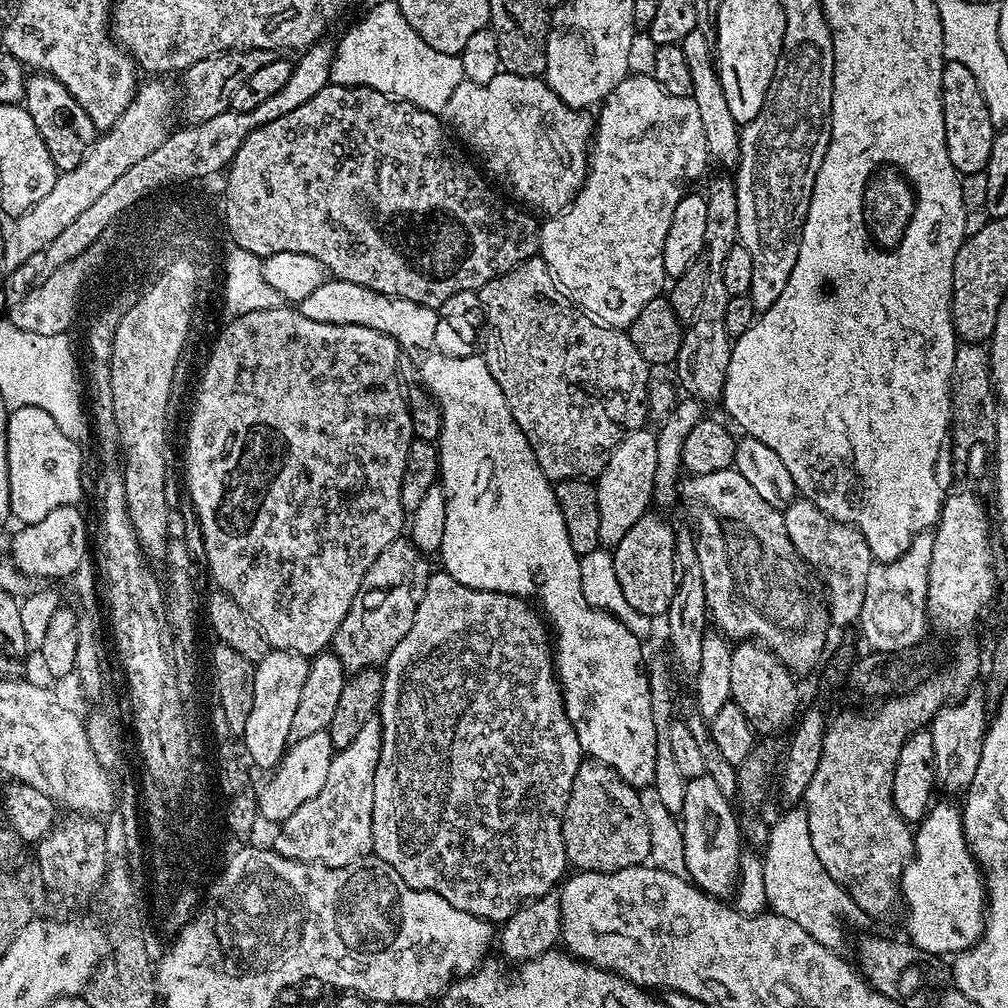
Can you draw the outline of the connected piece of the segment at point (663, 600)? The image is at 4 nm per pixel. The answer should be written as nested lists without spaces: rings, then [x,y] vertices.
[[[646,513],[639,518],[638,522],[628,530],[624,538],[613,547],[614,569],[618,577],[618,583],[622,587],[622,592],[630,606],[642,614],[651,618],[658,618],[665,615],[669,604],[673,600],[675,590],[674,578],[674,552],[675,552],[675,529],[670,528],[660,517]]]

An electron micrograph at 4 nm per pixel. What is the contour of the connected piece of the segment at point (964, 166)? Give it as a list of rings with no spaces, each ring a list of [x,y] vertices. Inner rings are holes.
[[[948,60],[942,70],[942,90],[940,91],[944,107],[944,125],[946,126],[946,146],[950,154],[950,162],[956,171],[965,177],[983,173],[988,166],[992,153],[994,125],[986,110],[986,102],[982,98],[982,90],[978,90],[978,82],[974,82],[974,74],[962,66],[962,62]]]

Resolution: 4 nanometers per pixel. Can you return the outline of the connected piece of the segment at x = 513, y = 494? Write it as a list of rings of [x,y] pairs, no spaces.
[[[335,278],[326,279],[324,284],[318,286],[312,294],[299,301],[298,307],[302,314],[306,314],[306,318],[314,318],[314,322],[366,326],[367,328],[378,330],[390,338],[394,338],[397,348],[400,349],[406,360],[409,360],[416,367],[416,372],[420,375],[418,377],[419,383],[427,388],[430,395],[436,399],[436,404],[440,407],[440,413],[442,414],[442,430],[440,431],[440,439],[438,441],[440,454],[440,475],[438,480],[444,489],[444,497],[446,498],[446,531],[442,534],[442,546],[438,553],[438,559],[444,563],[441,564],[443,571],[449,572],[455,580],[462,582],[462,586],[470,586],[474,590],[505,592],[508,595],[523,598],[537,596],[549,617],[554,617],[558,611],[562,610],[562,602],[564,600],[582,600],[582,581],[581,571],[579,570],[580,557],[576,555],[574,546],[570,542],[570,534],[566,530],[566,522],[562,518],[562,510],[558,506],[558,498],[556,497],[553,481],[548,480],[546,474],[543,473],[542,468],[539,466],[531,442],[528,441],[528,434],[521,430],[518,422],[514,420],[514,415],[511,414],[510,406],[507,405],[501,387],[498,386],[498,382],[490,374],[487,362],[482,362],[481,364],[456,364],[455,358],[444,356],[441,352],[436,351],[434,347],[434,330],[440,321],[437,309],[427,308],[418,302],[410,302],[406,298],[378,294],[366,286],[358,286],[354,282],[346,282],[345,280]]]

